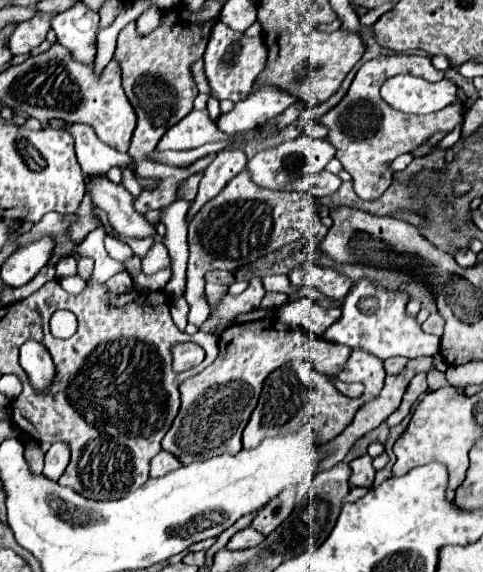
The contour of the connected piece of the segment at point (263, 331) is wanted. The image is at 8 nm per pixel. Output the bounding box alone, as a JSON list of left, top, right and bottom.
[162,319,350,465]

